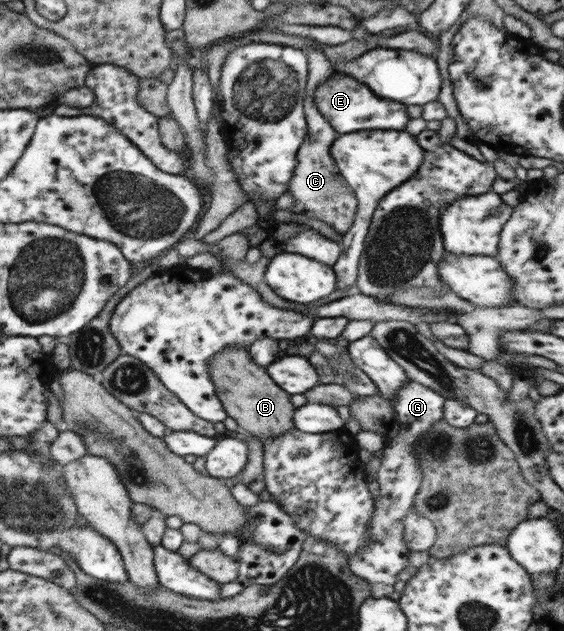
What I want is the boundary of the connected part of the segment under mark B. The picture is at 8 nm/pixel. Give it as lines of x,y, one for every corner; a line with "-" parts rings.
236,345
226,347
208,362
208,372
216,386
216,395
224,406
227,417
236,420
238,430
264,445
265,442
296,429
293,421
296,408
290,403
291,395
274,383
264,367
252,361
248,348

